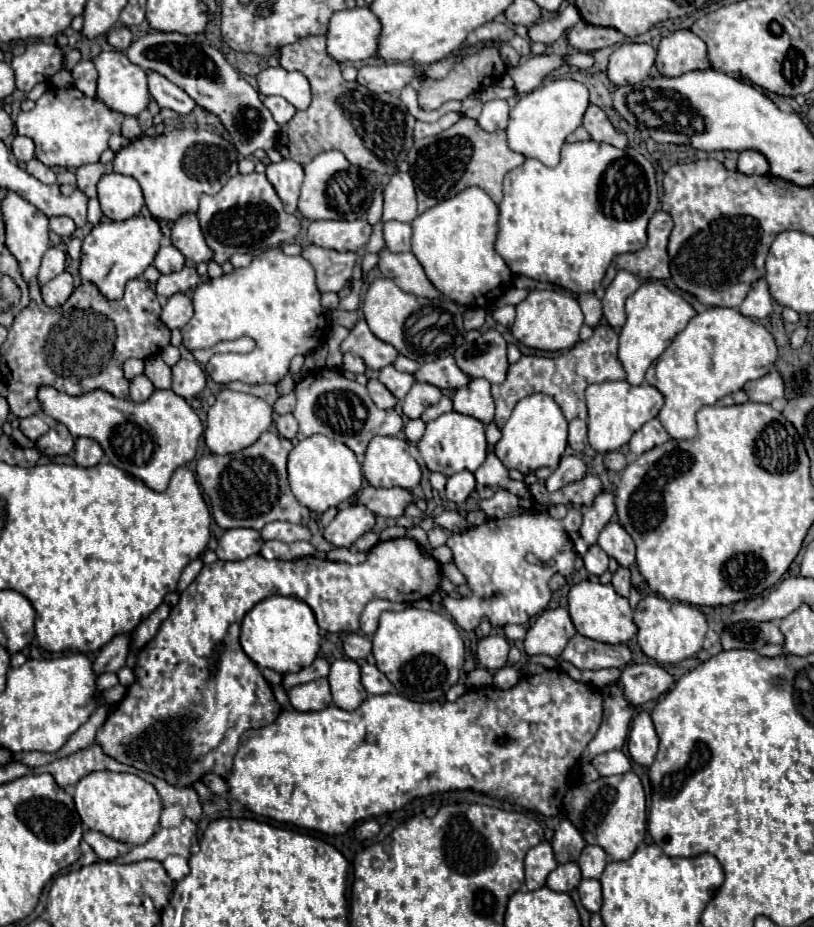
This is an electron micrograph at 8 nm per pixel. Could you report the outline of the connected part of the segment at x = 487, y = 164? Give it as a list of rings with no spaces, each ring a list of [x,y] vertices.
[[[462,116],[452,128],[444,130],[434,138],[416,140],[408,152],[410,174],[416,184],[418,196],[418,212],[426,212],[428,208],[456,196],[464,188],[478,186],[482,188],[496,204],[502,198],[502,180],[504,176],[520,166],[526,158],[508,148],[506,132],[484,132],[476,120]]]

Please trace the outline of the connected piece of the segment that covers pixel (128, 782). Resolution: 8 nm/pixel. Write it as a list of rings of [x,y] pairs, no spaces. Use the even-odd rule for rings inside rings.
[[[92,772],[80,778],[74,788],[74,804],[82,818],[82,824],[88,830],[102,832],[108,838],[126,844],[144,844],[160,824],[162,800],[152,784],[142,780],[136,774],[110,772]]]

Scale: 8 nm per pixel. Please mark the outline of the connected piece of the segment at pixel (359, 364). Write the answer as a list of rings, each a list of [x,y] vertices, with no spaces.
[[[344,354],[344,370],[352,372],[352,374],[364,374],[366,372],[366,366],[364,366],[364,360],[356,354]]]

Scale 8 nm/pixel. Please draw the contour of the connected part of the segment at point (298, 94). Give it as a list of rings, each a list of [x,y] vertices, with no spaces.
[[[280,66],[266,68],[258,74],[258,90],[264,96],[282,96],[296,110],[306,110],[310,104],[310,82],[300,72],[288,72]]]

